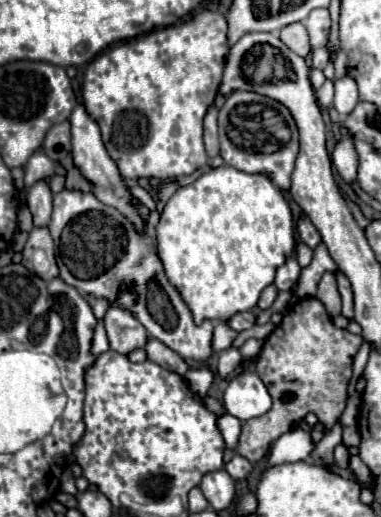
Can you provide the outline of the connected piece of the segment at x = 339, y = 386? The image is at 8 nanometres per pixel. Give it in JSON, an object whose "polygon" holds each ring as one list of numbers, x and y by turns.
{"polygon":[[315,297,299,299,289,307,281,325,265,339,263,349,255,359,257,373,273,397,273,407,265,415,241,423,241,435,235,451,251,463,259,461,267,453,267,447,293,429,309,411,319,417,325,429,329,429,347,405,353,357,361,341,363,337,353,335,347,329,337,329,323,303]]}

